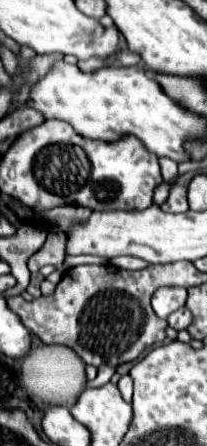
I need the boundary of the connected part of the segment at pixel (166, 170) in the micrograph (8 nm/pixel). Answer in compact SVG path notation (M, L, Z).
M162 158L160 160L160 168L162 168L162 178L164 182L170 182L178 176L178 164L174 160L168 160L168 158Z

